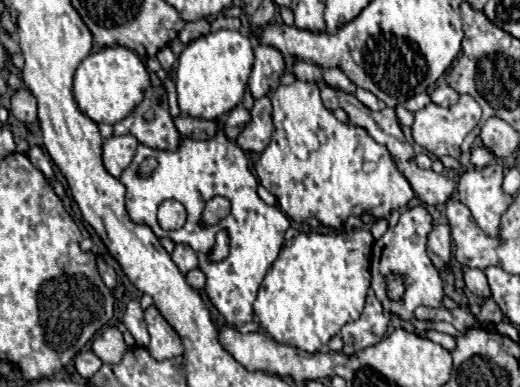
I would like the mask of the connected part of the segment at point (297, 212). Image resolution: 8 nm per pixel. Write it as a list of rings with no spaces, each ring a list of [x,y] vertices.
[[[294,81],[290,85],[278,85],[270,93],[270,99],[274,105],[274,133],[270,145],[264,149],[254,169],[260,185],[264,185],[278,199],[278,207],[290,219],[294,219],[296,223],[304,223],[306,219],[316,217],[322,225],[340,231],[350,215],[358,217],[362,213],[372,213],[376,219],[380,219],[386,217],[392,209],[406,207],[408,201],[414,197],[408,179],[400,173],[388,149],[376,143],[364,127],[338,121],[332,111],[322,105],[320,87],[316,83]]]

